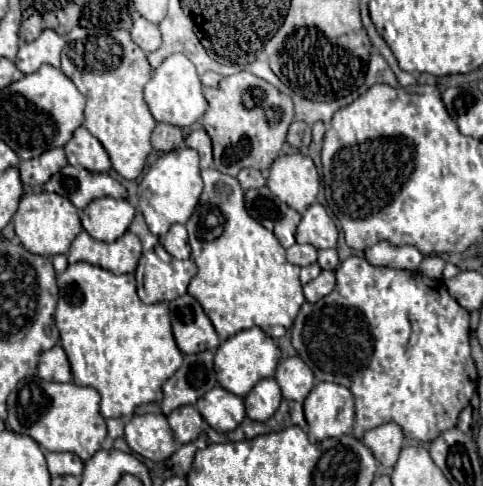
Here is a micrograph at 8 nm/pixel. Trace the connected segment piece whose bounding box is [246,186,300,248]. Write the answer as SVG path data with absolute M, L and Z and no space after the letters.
M266 186L256 190L246 190L246 206L248 212L262 226L274 232L274 236L284 248L290 248L296 242L294 234L300 222L300 214L292 210L288 204L280 202Z

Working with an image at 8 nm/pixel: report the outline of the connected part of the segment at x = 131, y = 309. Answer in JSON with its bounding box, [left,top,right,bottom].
[56,262,182,418]

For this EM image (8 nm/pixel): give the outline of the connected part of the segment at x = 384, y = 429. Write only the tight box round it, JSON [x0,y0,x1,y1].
[362,422,404,466]

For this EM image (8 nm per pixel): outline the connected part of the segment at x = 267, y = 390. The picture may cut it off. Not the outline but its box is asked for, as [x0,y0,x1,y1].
[244,378,282,422]

